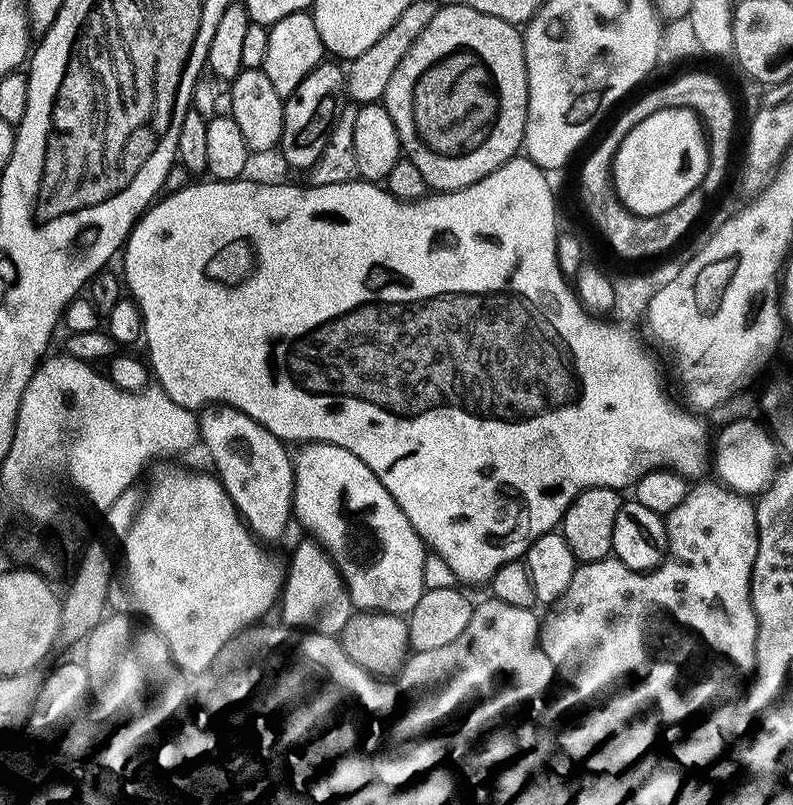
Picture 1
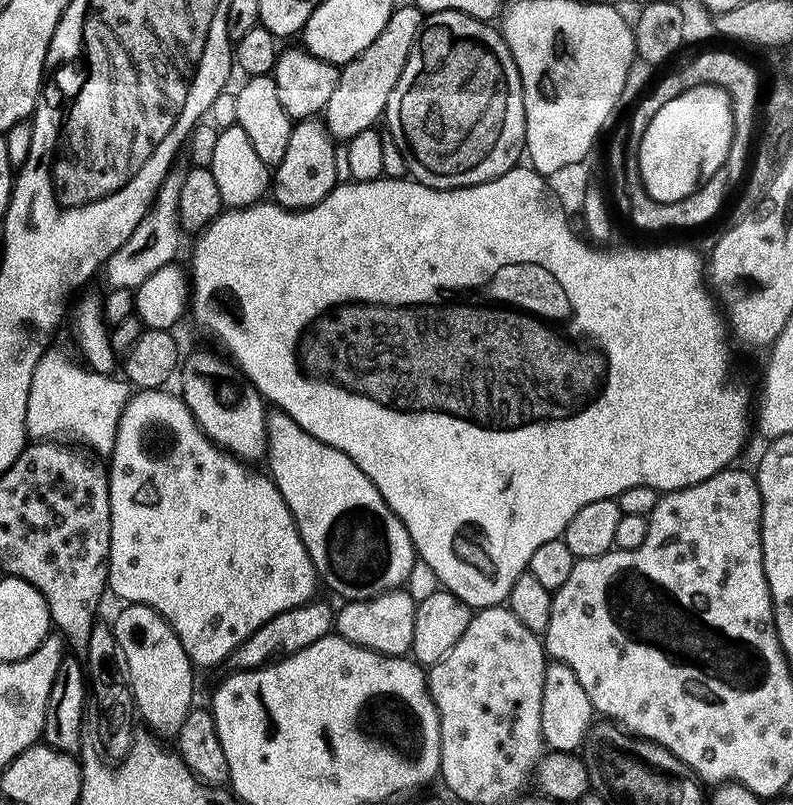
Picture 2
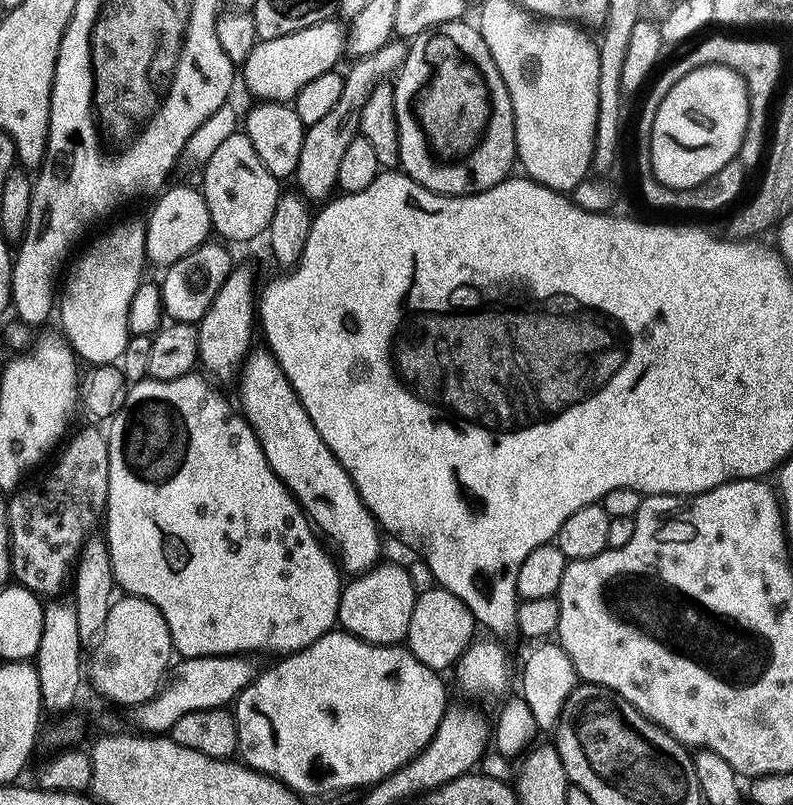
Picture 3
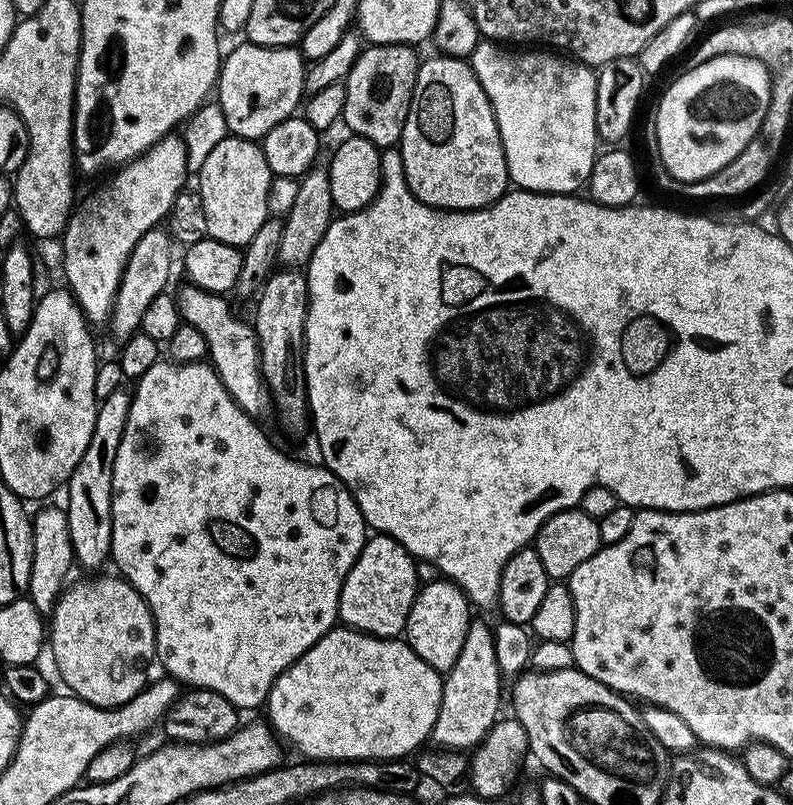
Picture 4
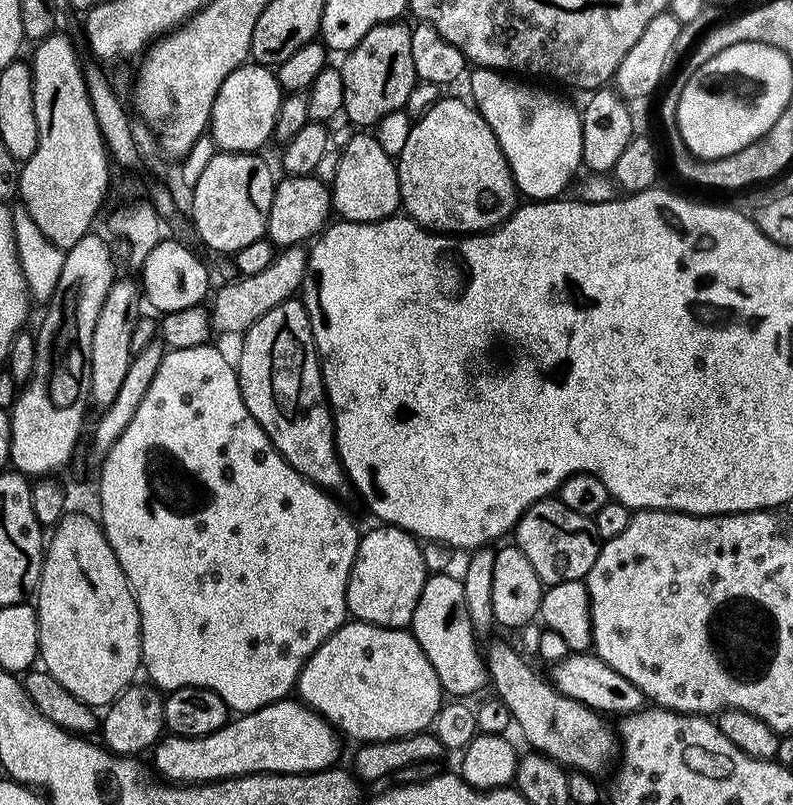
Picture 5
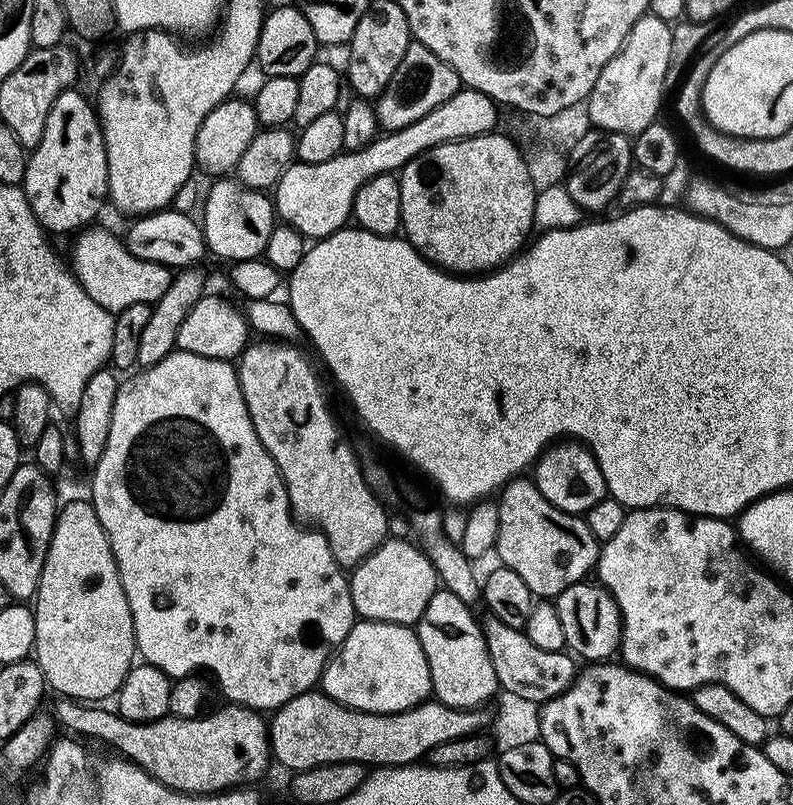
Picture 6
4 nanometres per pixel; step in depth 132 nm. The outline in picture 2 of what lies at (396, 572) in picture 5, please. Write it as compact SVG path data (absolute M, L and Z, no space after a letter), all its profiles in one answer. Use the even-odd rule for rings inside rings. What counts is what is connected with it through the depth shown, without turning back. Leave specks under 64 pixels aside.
M393 590L372 596L369 600L350 600L334 616L335 631L342 638L363 648L387 656L408 656L414 642L414 618L417 600L406 590Z

